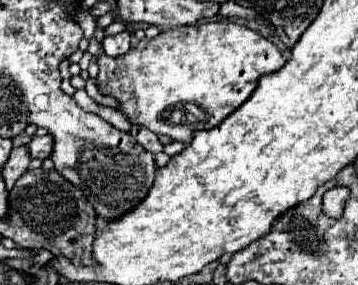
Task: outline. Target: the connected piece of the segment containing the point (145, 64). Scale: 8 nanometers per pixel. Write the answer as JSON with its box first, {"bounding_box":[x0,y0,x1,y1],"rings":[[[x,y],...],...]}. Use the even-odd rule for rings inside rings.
{"bounding_box":[98,21,284,143],"rings":[[[208,21],[196,25],[184,25],[176,29],[164,29],[154,39],[142,39],[126,55],[98,57],[98,89],[104,95],[112,95],[120,101],[122,113],[136,125],[148,127],[156,135],[168,135],[174,141],[190,143],[192,131],[216,127],[224,117],[246,101],[258,85],[262,75],[274,73],[284,67],[284,57],[278,47],[258,35],[256,31],[232,23],[232,21]]]}

